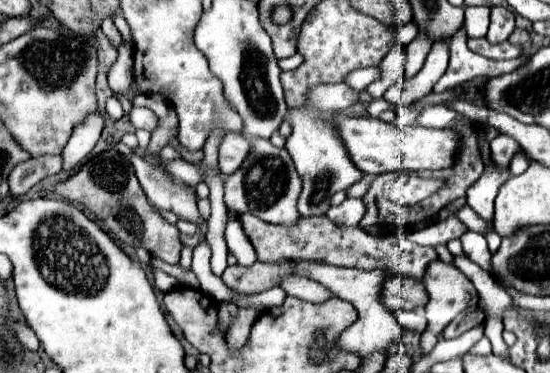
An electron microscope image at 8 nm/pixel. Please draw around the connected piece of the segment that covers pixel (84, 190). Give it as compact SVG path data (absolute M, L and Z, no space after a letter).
M116 149L104 151L98 157L84 163L80 171L70 175L66 181L56 183L54 191L66 201L78 201L86 209L90 209L96 215L96 219L122 243L128 243L132 247L144 247L152 257L170 265L176 265L180 261L182 243L178 239L180 233L176 225L170 225L148 203L130 161Z

